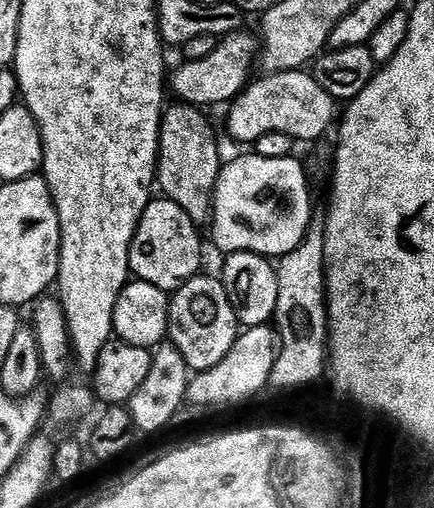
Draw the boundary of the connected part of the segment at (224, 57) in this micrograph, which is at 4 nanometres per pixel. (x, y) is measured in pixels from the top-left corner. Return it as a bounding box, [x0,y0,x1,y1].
[172,29,259,109]

